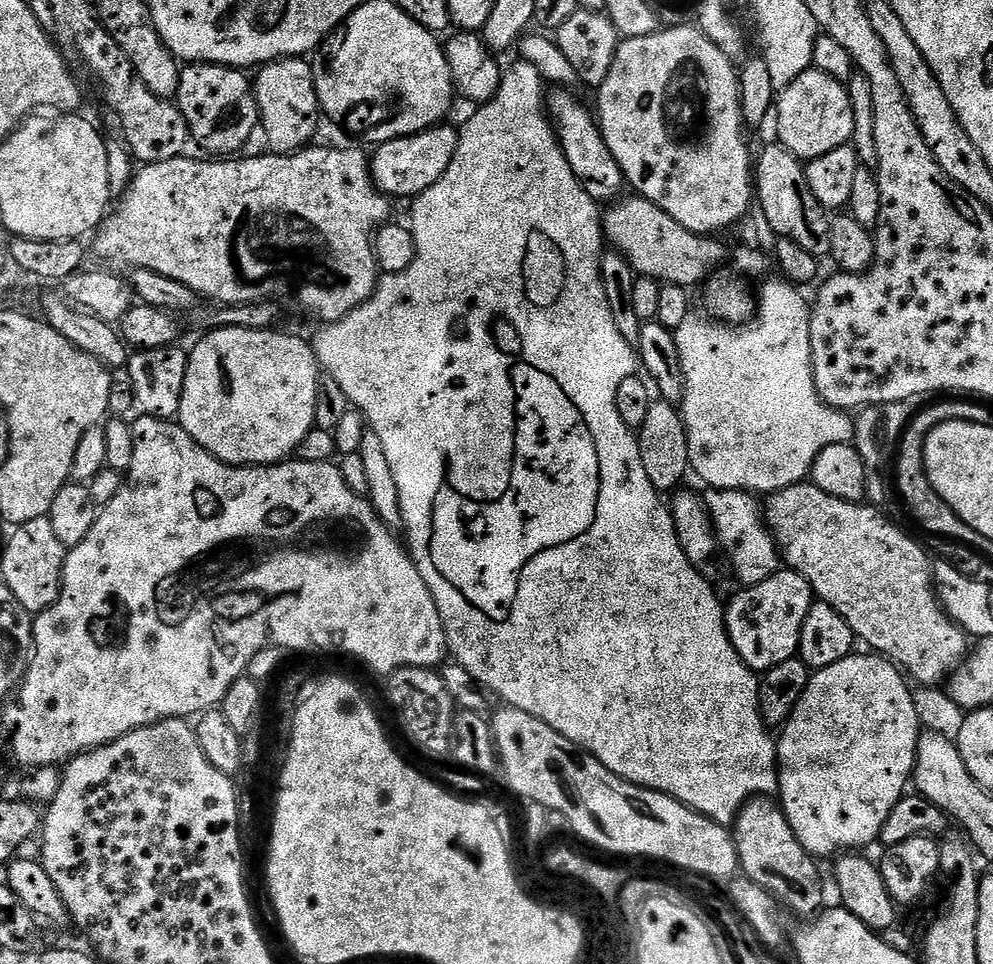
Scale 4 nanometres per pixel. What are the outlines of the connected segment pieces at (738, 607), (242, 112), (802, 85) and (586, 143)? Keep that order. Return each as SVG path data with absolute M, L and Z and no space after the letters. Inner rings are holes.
M781 570L770 578L766 578L766 582L758 582L758 586L750 586L740 590L740 593L733 598L732 601L727 601L726 611L724 613L724 621L728 627L728 637L730 642L734 642L734 650L738 650L738 658L742 658L742 662L746 662L746 666L750 666L752 671L757 674L763 674L769 672L774 666L778 666L778 662L786 662L793 659L800 651L800 635L802 634L802 622L806 622L806 614L810 610L810 606L814 602L814 593L810 582L806 582L806 578L802 578L802 574L793 572L791 570Z
M188 62L180 69L180 81L174 97L174 103L188 123L188 134L193 145L205 148L205 153L216 158L228 158L236 152L252 136L252 131L257 131L260 122L260 111L256 109L254 84L248 80L243 71L238 68L226 68L222 64L202 64Z
M806 71L790 87L783 89L774 104L774 120L775 116L779 143L801 162L830 154L830 150L838 150L838 146L852 139L853 111L848 89L824 72Z
M552 90L546 96L546 111L556 132L558 142L566 154L566 162L570 162L570 170L578 178L578 182L597 202L612 202L625 191L626 181L618 162L614 162L614 154L610 154L610 146L600 133L600 125L593 113L580 100L572 97L568 90Z

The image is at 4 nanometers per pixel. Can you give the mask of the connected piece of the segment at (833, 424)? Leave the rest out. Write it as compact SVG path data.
M779 279L767 281L769 284L760 292L756 320L750 321L745 328L719 324L708 316L689 314L676 332L684 375L682 415L690 458L694 462L694 472L708 486L771 494L791 484L807 481L812 463L826 446L853 443L853 417L844 410L834 411L825 400L821 400L812 381L809 297L804 297L795 283Z

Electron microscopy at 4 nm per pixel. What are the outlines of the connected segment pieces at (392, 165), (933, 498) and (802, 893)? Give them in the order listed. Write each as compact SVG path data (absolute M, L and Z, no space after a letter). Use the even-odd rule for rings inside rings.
M448 122L435 124L424 132L416 132L412 136L398 136L394 140L384 140L381 148L371 153L370 167L372 169L372 180L376 183L376 189L383 192L389 198L395 196L408 196L415 198L420 196L454 162L454 150L458 150L460 133Z
M948 398L945 404L932 404L929 408L924 408L908 424L908 429L904 432L904 437L900 440L900 453L896 456L896 484L900 487L900 496L904 499L904 504L908 507L908 512L925 528L928 532L933 532L936 536L945 536L948 540L957 540L960 546L965 549L974 544L974 534L972 528L954 514L951 506L936 493L934 486L928 480L928 475L924 469L924 439L938 425L946 423L948 420L960 420L965 410L965 401L960 398Z
M753 796L747 800L734 821L736 853L740 859L739 871L765 888L785 909L812 918L825 903L820 889L817 861L798 842L783 808L772 796ZM821 903L821 904L820 904ZM785 904L785 905L784 905Z

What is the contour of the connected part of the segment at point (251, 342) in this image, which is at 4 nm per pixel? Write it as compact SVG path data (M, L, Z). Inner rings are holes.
M214 328L188 352L186 382L182 386L180 427L223 464L263 466L279 464L295 453L296 447L316 427L314 402L322 369L311 343L288 332L267 328Z

